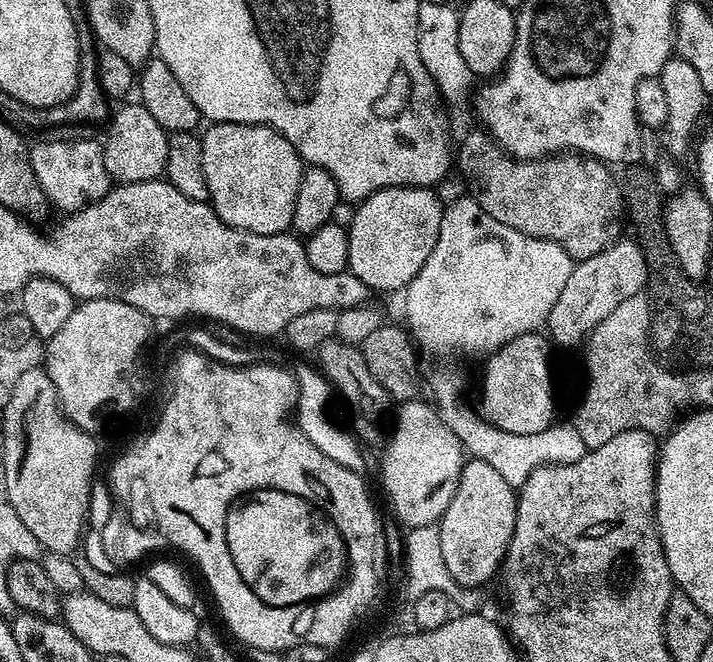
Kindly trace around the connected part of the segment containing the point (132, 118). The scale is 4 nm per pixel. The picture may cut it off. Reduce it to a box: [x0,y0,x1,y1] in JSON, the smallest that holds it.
[104,102,169,184]

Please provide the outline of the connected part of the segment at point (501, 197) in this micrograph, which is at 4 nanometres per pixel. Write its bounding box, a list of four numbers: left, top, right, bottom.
[454,130,622,262]

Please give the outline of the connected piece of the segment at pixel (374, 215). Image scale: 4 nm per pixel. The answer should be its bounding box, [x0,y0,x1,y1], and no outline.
[347,188,445,292]

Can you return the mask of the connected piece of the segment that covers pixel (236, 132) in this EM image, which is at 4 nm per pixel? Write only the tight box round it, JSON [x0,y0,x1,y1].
[202,123,305,236]

